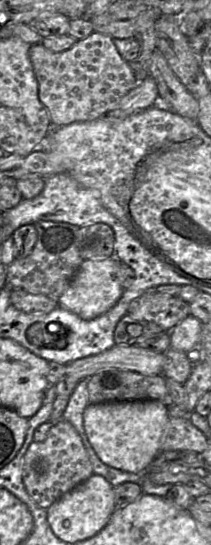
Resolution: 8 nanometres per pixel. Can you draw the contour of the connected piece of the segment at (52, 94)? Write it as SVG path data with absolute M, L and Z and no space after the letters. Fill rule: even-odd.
M98 32L78 40L70 49L63 52L53 52L41 43L35 44L29 49L29 59L38 83L38 97L48 111L51 128L87 122L104 116L116 108L120 100L138 84L136 73L119 54L113 39Z

